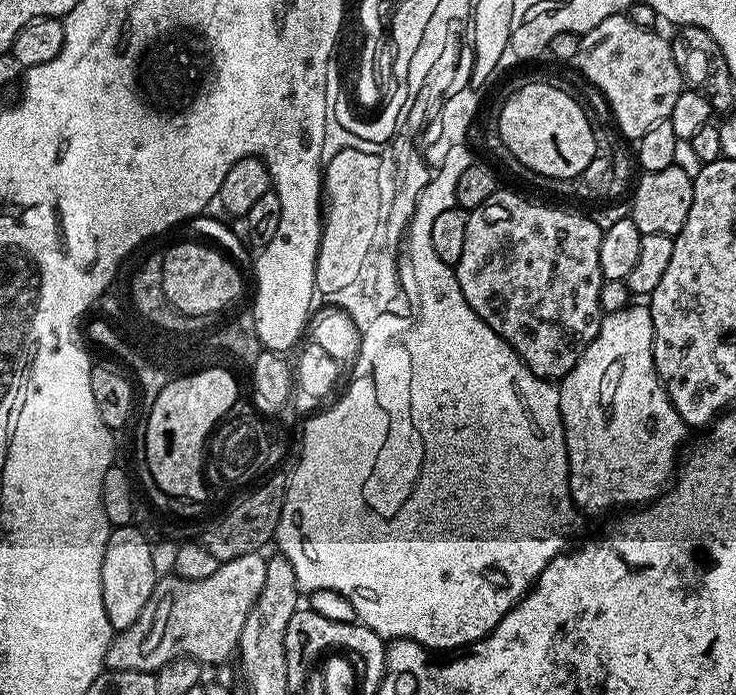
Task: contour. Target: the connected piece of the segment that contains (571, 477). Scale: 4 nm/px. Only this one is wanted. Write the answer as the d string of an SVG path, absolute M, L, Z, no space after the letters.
M627 306L620 312L607 313L600 321L598 334L590 346L586 346L582 358L578 358L576 365L559 381L558 387L560 421L564 424L568 451L568 485L577 509L581 513L604 512L607 508L624 510L629 506L651 504L657 499L673 479L678 464L676 451L684 440L686 425L678 410L674 410L656 373L651 311L647 307Z

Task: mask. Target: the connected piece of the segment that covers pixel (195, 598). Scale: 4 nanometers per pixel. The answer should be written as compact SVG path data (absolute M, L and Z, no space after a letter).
M251 552L250 554L242 554L242 558L234 558L233 560L221 562L218 570L214 570L214 574L210 574L210 578L184 580L181 576L175 574L167 574L168 576L161 575L154 586L154 594L150 594L150 602L146 602L146 610L142 610L142 614L138 614L138 622L134 622L134 626L130 626L126 631L117 632L113 635L110 646L106 650L106 658L104 659L105 669L113 672L151 672L155 674L159 672L162 666L166 666L172 660L179 660L181 658L199 660L201 665L204 666L208 666L208 664L224 664L231 656L233 659L234 653L240 646L242 626L246 626L246 618L250 615L250 610L254 606L254 602L258 600L258 594L262 592L263 583L266 582L267 565L267 559L260 552Z

